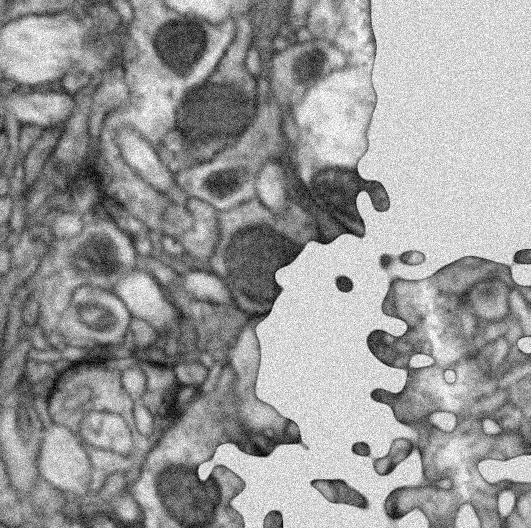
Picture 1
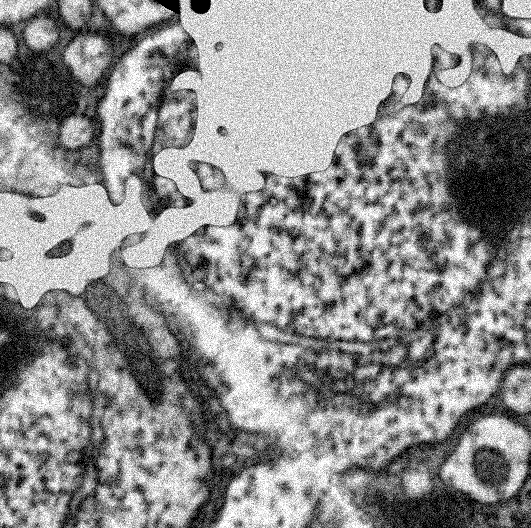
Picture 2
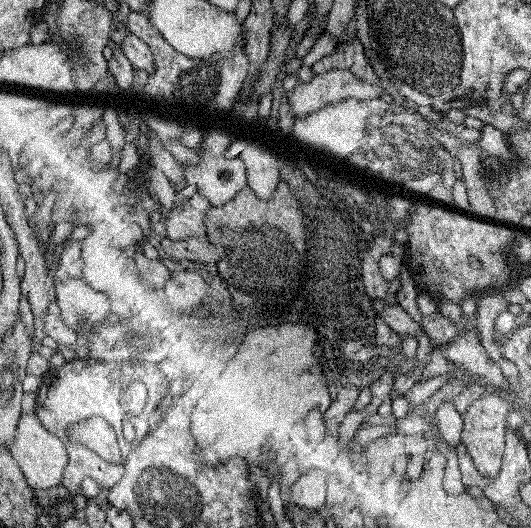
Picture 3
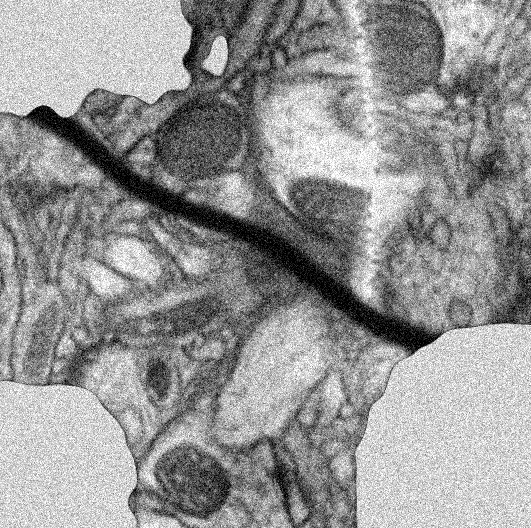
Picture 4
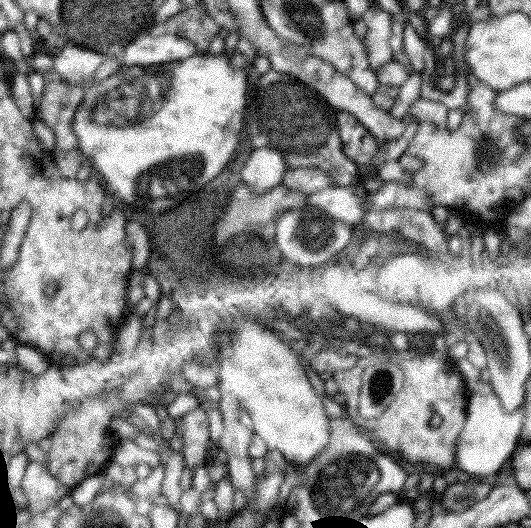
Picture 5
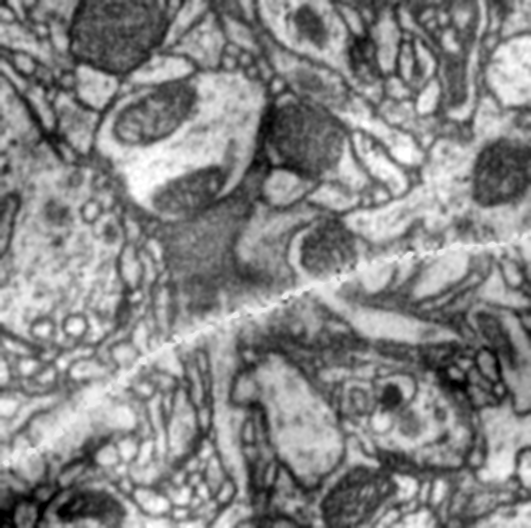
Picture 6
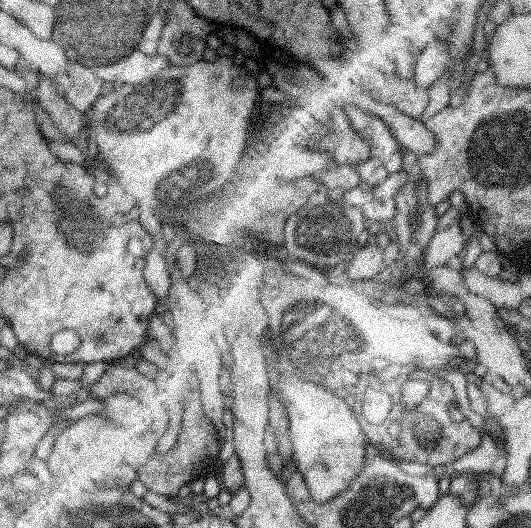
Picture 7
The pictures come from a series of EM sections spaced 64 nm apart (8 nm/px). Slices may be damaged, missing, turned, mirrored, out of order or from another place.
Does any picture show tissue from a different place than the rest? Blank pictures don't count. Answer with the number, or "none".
2

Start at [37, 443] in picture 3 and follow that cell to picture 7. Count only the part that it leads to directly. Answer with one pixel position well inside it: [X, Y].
[529, 427]

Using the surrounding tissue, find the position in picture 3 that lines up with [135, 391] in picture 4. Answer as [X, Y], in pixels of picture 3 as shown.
[108, 408]

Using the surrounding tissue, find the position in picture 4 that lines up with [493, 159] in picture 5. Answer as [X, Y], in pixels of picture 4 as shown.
[30, 138]

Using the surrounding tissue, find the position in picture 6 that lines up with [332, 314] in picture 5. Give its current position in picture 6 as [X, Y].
[343, 329]

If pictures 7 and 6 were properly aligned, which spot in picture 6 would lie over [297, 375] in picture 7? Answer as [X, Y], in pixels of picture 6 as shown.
[279, 369]

